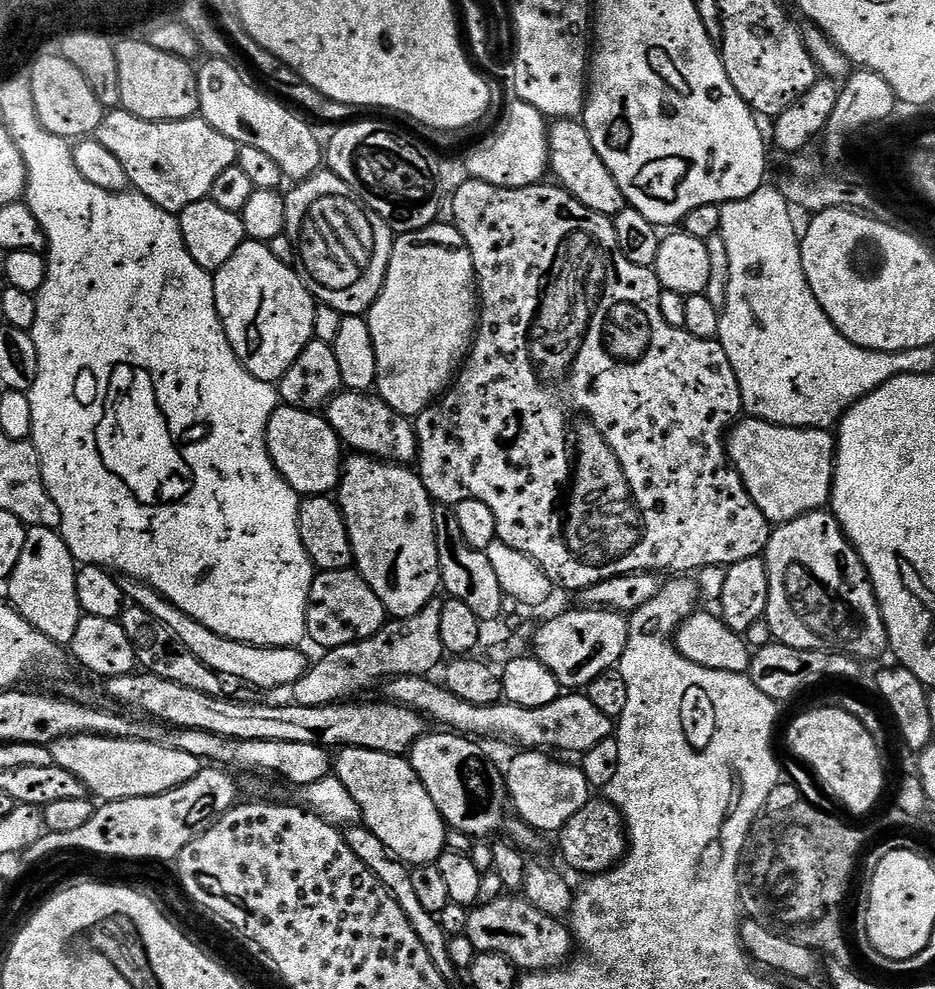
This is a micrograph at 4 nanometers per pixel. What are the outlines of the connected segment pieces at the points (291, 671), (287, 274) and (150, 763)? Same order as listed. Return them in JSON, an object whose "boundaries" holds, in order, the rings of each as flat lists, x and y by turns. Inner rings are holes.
{"boundaries":[[[120,576,119,581,120,589,124,591,125,601,154,614,154,618,159,618,190,649,190,654,194,654,194,658,198,658,198,662,202,662,202,666,206,666,211,672,216,672,225,678,233,676,234,679,241,680,244,683,242,685,259,690,261,693,262,691,272,692,275,688,291,689,292,685,298,683,308,673,310,659,308,660,307,654,303,652,305,650,303,647,259,648,246,642,234,642,230,638,222,638,222,634,214,634,214,630,206,630,202,622,178,610,174,602,158,594,158,590,154,590,149,584,129,576]],[[245,239,238,250,221,268,215,269,212,281,214,282,214,302,220,315,222,326,226,330,226,338,230,346,236,351,236,356,254,378,267,384,276,384,290,370,290,366,302,354,304,347,314,338,314,314,317,301,308,291,307,283,301,273,290,264,284,264,272,253,267,243,259,240]],[[78,734,58,738,50,747,53,764,62,766,62,770,70,770,70,774,81,780,89,793,100,802,169,792,190,782,202,767,202,761,194,758,194,754,186,754,186,750,126,738]]]}

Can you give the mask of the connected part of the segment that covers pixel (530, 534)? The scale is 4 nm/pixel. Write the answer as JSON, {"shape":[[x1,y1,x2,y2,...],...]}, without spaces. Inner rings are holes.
{"shape":[[468,178,465,181,465,184,457,186,456,193,452,196,453,218,451,217,451,219,454,221,455,228,462,234,462,238,468,243,468,249,474,262,478,285,478,327,472,341,472,347,458,375,455,377,454,383,439,397,438,402,432,403,426,411,420,413,414,420,420,481,432,495,433,501,439,502,441,505,451,506,461,504,467,500,486,502,486,506,490,506,490,510,494,510,496,539,501,540,506,546,526,554,534,562,538,562,540,569,552,579,553,585,560,587,561,584,562,587,569,588,573,594,579,594,585,588,602,582,606,578,629,576,632,572,696,574,692,572,698,571,699,568,720,568,719,570,724,570,727,569,729,564,737,564,746,558,763,556,768,539,772,536,773,525,769,524,767,518,762,514,762,510,758,510,758,506,754,506,754,502,750,498,742,478,736,473,731,460,728,458,726,433,741,419,744,403,742,402,742,394,738,386,738,378,734,374,734,366,730,366,730,358,726,358,726,350,720,344,719,339,703,340,702,338,694,338,694,334,690,334,685,328,670,326,670,322,666,322,666,318,662,318,662,310,660,309,660,293,662,289,655,271,652,268,634,266,634,262,630,262,630,258,626,258,626,254,622,254,622,250,618,250,618,238,616,237,612,220,609,217,598,214,594,210,590,210,586,206,582,206,582,202,578,202,578,198,574,198,564,188,552,182,531,184,525,188,499,188,490,182,482,182,481,180]]}

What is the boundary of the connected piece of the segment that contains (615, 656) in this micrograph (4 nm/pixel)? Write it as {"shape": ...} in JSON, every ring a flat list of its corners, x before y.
{"shape":[[576,606,573,612,564,612,536,629,534,655,558,678,561,689,584,690,594,678,617,667,626,650,629,617,606,608]]}

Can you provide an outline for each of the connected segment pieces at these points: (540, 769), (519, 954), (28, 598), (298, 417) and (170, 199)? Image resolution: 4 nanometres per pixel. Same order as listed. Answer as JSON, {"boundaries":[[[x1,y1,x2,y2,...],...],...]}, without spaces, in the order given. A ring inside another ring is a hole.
{"boundaries":[[[524,750,519,754,506,767,506,796,511,807,512,804,516,807,515,815,537,833,559,833,590,799,590,787,582,768,575,763,551,760,548,757,551,755,540,750]],[[503,894,494,902,476,904,469,911,463,935,470,938,477,953,502,954,502,958,510,958,512,965,525,973,559,968,574,952,571,927,563,919,542,914,542,910,535,908,520,894]],[[29,528,26,546,14,574,6,582,7,599,13,608,46,638,61,646,71,645,82,615,76,589,78,561,70,554,64,537,54,528]],[[277,406,266,426,266,446,282,478,286,478,302,498,327,496,339,489,346,456,340,453,340,436,319,411]],[[123,106,105,111,94,139,122,162,129,185,135,191,173,214,194,202,209,199,218,174,236,163,240,153,240,145,234,138,226,138,203,118,147,120,130,114]]]}

